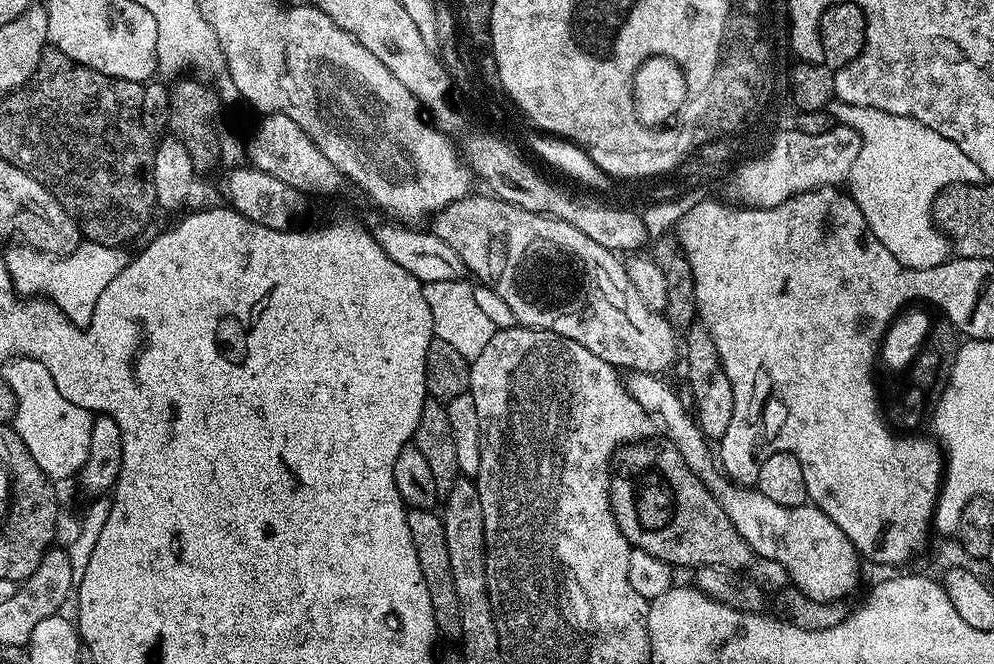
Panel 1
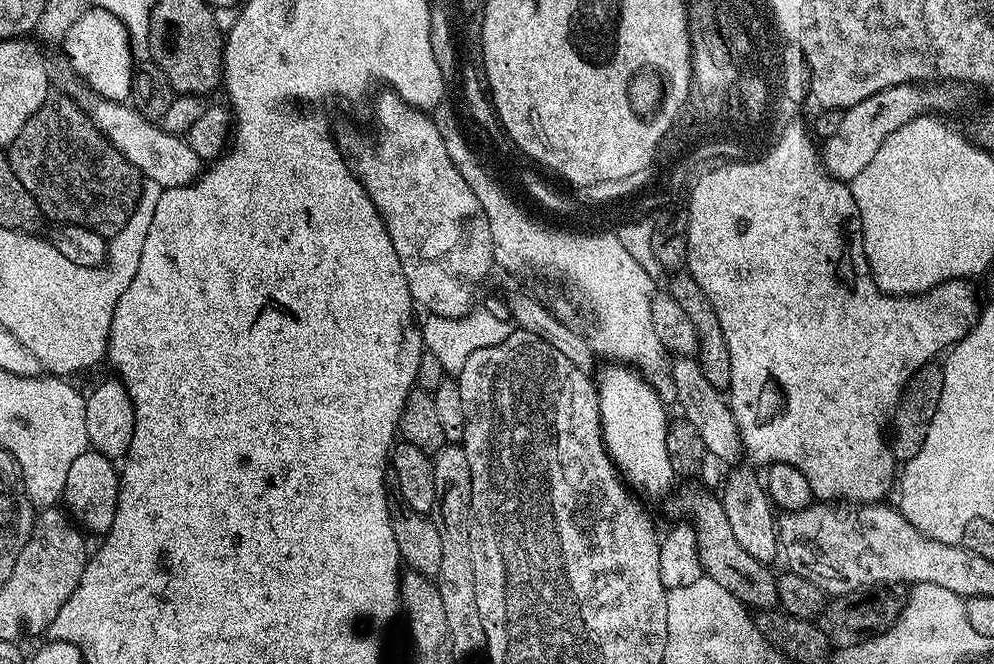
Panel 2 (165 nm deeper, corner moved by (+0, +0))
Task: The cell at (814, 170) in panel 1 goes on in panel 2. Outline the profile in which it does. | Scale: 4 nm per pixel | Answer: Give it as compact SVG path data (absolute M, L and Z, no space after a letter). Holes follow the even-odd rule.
M913 82L870 94L870 98L858 102L853 108L843 109L838 132L822 144L824 167L835 180L852 181L862 174L862 170L866 170L866 166L870 166L874 154L878 154L878 146L882 146L882 142L886 142L894 130L902 130L906 122L919 116L956 111L964 102L963 91L965 89L956 82Z

